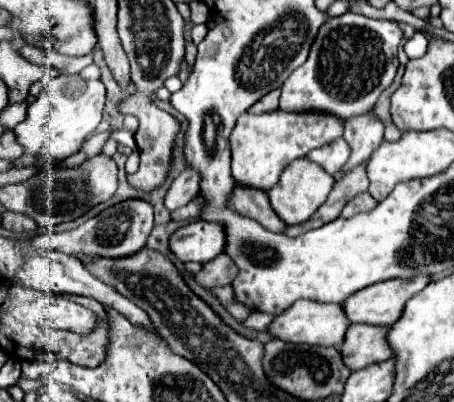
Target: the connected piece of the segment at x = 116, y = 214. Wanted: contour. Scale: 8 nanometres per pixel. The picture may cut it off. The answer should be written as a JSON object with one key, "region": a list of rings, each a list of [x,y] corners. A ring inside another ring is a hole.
{"region":[[[126,199],[122,203],[116,203],[96,217],[88,219],[80,227],[66,231],[66,233],[44,233],[30,239],[30,247],[36,249],[52,249],[62,251],[68,255],[88,253],[94,257],[126,257],[136,251],[140,251],[146,245],[146,239],[154,225],[154,207],[144,199]]]}

